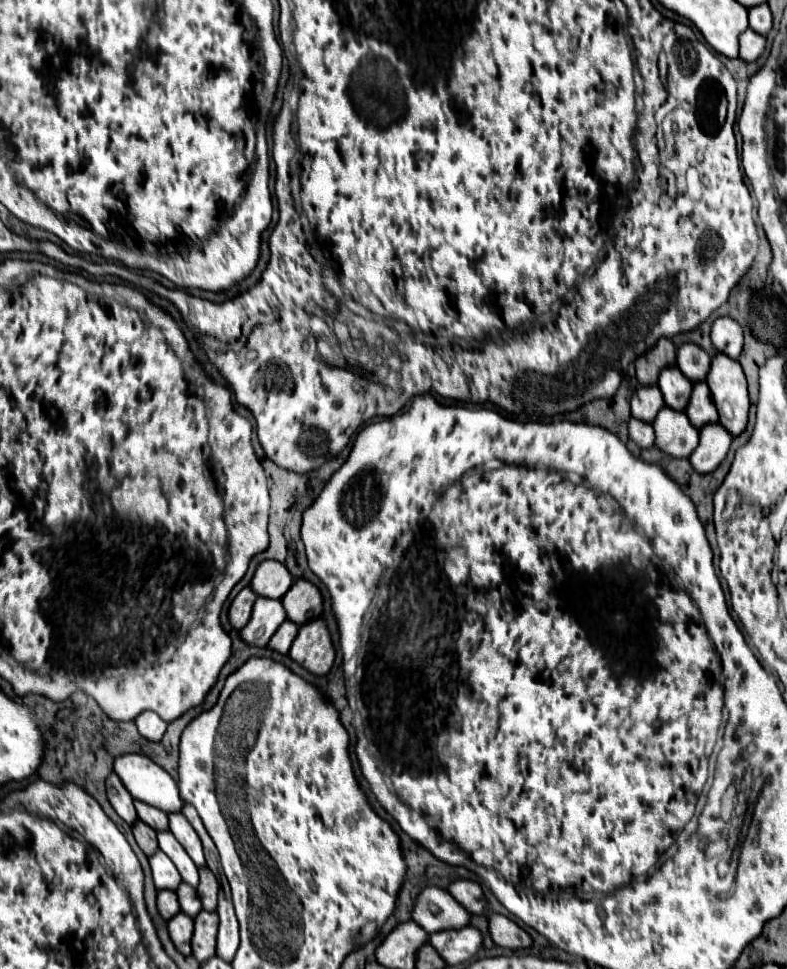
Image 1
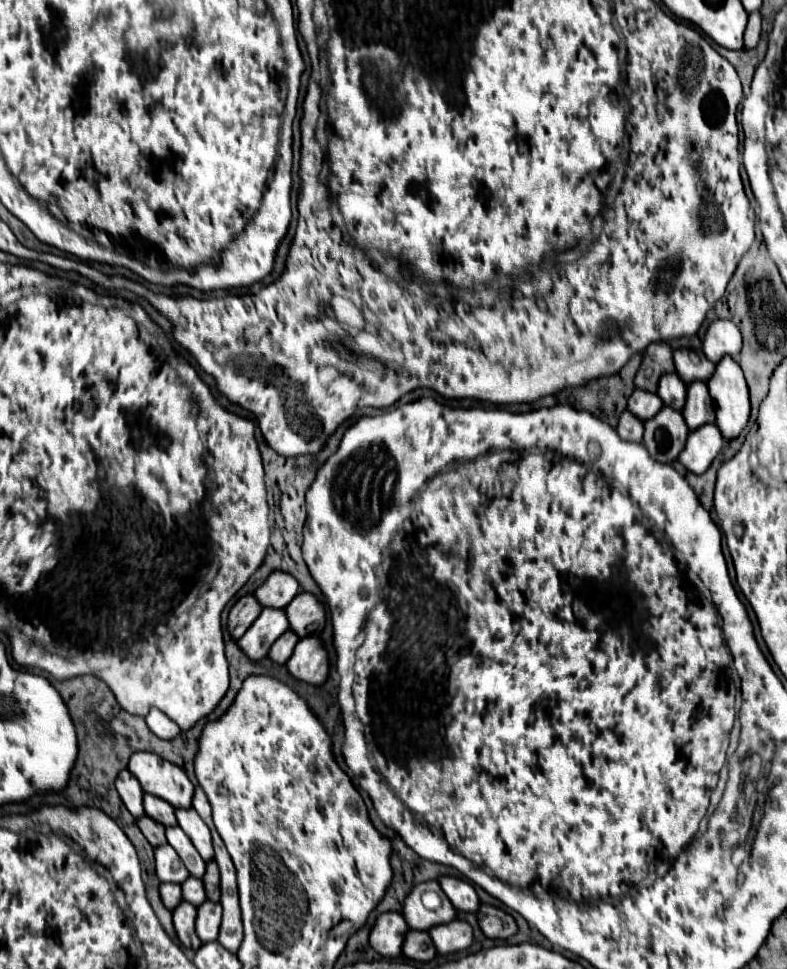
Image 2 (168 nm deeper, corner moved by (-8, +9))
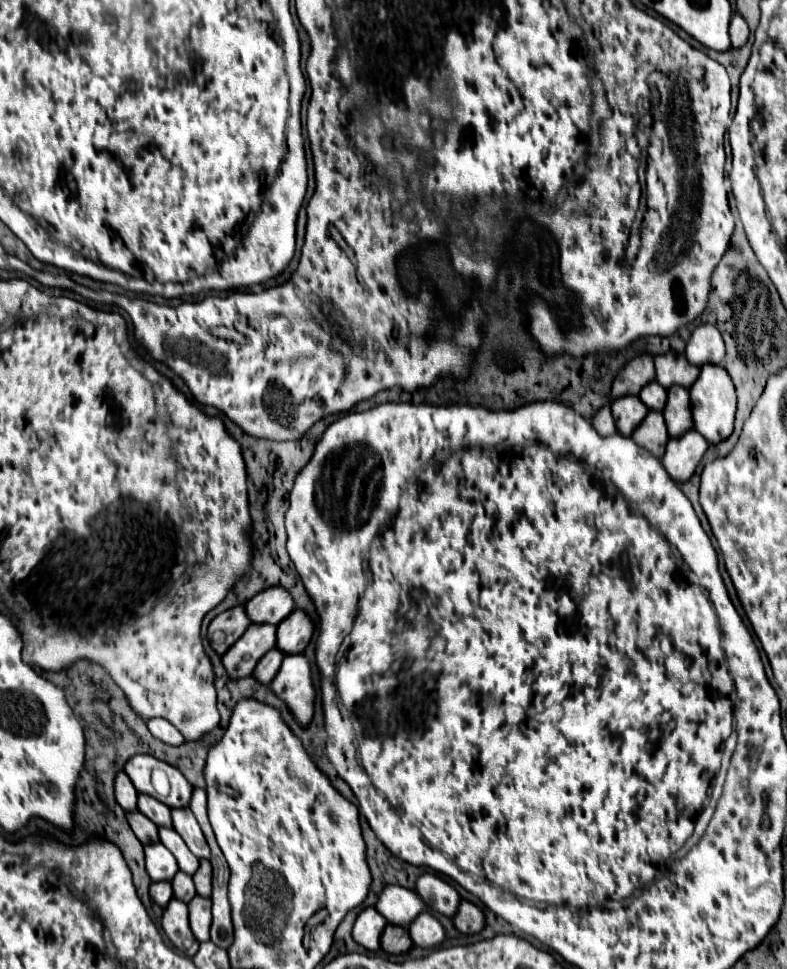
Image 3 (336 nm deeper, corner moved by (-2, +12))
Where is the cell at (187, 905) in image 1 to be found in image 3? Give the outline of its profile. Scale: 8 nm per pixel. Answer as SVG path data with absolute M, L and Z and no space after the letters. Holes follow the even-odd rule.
M178 871L176 877L172 879L172 889L174 889L174 897L188 903L192 901L192 897L196 895L196 887L194 887L194 881L190 875Z

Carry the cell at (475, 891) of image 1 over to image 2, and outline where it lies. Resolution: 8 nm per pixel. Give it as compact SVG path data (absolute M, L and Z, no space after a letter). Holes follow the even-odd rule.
M440 876L438 884L458 912L476 912L478 910L480 900L470 882L454 878L454 876Z

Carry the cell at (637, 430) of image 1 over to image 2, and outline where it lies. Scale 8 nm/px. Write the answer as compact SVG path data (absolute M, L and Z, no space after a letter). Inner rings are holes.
M622 412L620 418L618 418L618 428L616 428L616 432L618 432L618 436L620 436L622 440L642 442L642 428L644 428L644 424L642 424L636 416L632 416L630 412Z

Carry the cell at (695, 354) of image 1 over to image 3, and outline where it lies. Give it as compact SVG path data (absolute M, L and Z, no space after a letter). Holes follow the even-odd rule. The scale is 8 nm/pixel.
M670 351L664 355L656 355L654 363L656 363L656 381L664 387L672 385L690 387L700 375L700 367L688 363L684 353Z

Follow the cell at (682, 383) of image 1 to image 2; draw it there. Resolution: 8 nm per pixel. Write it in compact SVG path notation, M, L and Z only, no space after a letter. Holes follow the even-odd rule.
M674 374L662 376L656 394L664 402L664 406L670 406L680 412L684 400L686 400L686 384L682 384L682 380L678 380L678 376L674 376Z

